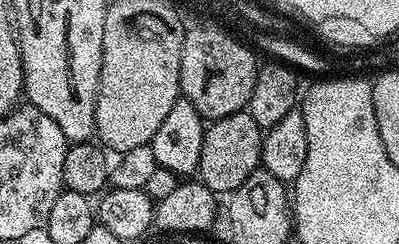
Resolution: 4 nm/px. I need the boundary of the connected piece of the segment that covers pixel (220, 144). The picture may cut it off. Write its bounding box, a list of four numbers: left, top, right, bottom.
[197,110,263,196]

